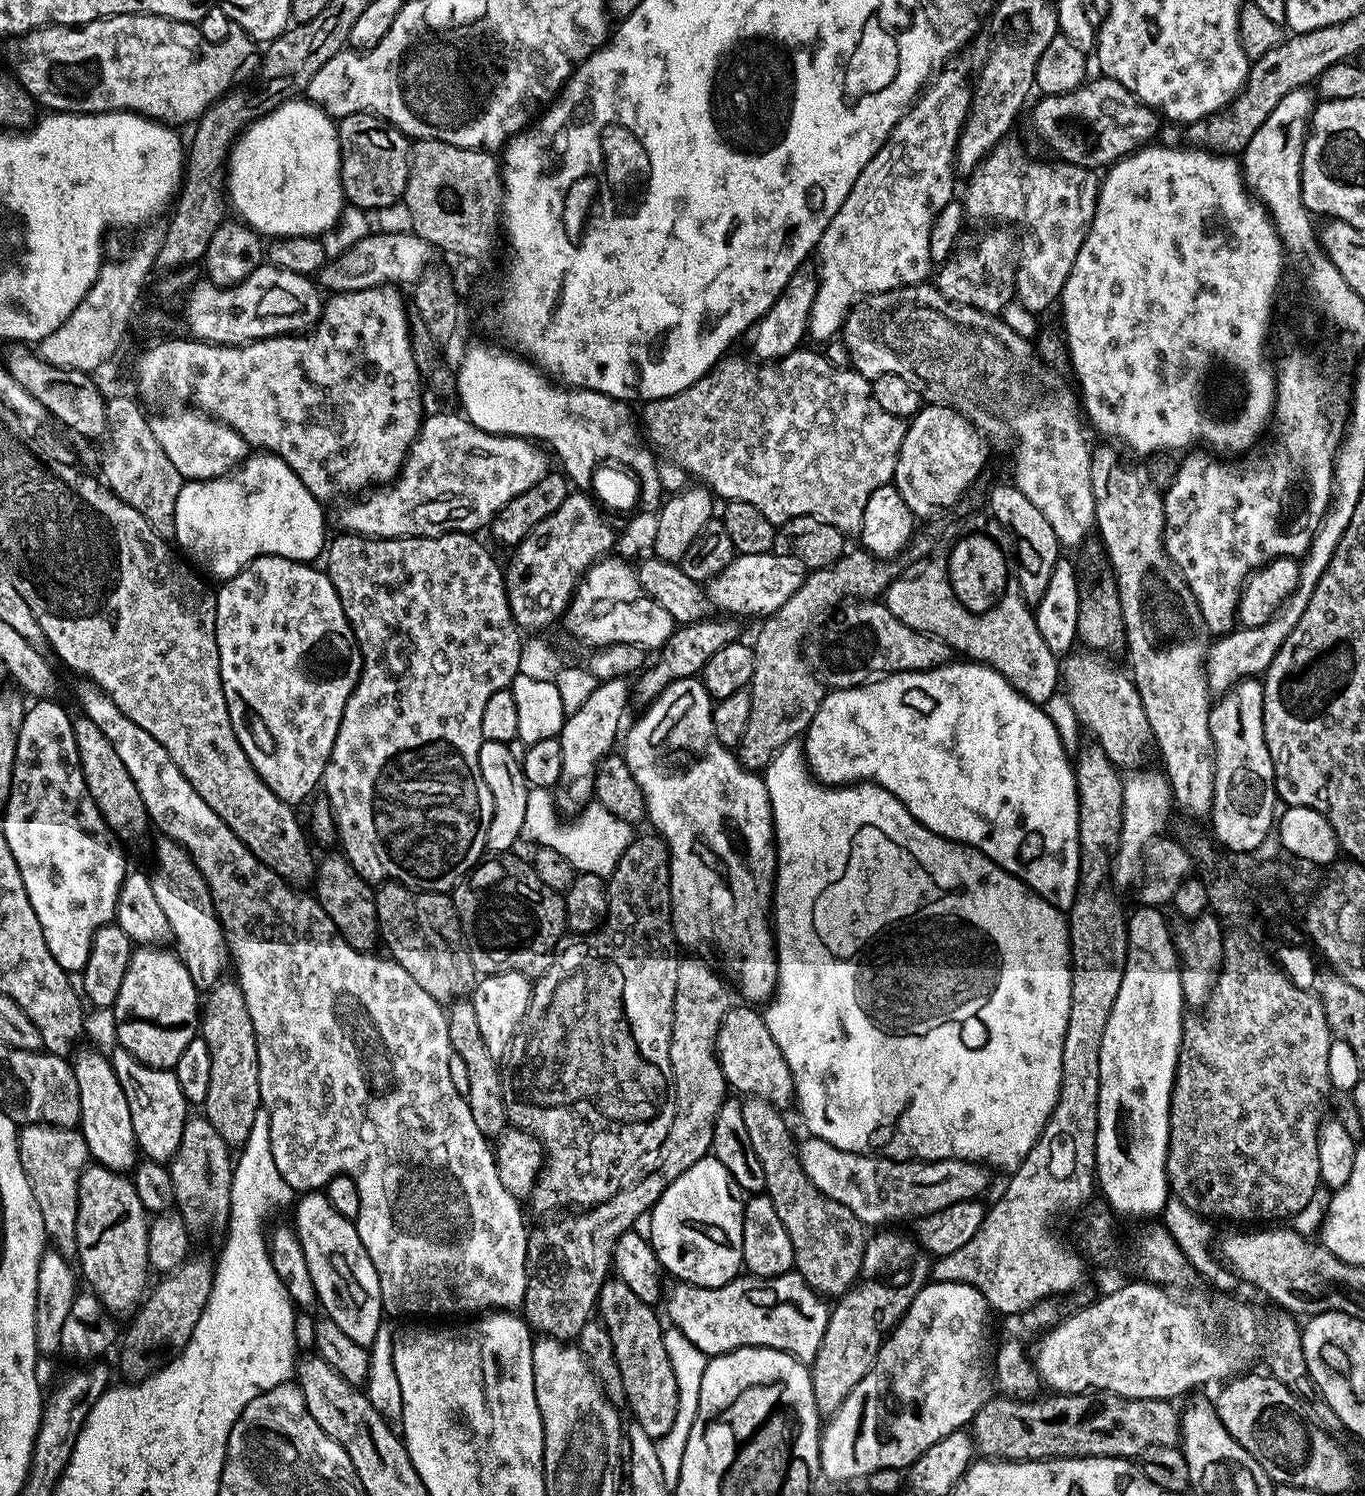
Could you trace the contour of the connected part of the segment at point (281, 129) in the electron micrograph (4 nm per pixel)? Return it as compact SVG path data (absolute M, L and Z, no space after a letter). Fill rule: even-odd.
M307 98L288 100L243 129L226 161L226 196L244 224L264 238L322 237L335 227L346 207L340 177L338 124Z

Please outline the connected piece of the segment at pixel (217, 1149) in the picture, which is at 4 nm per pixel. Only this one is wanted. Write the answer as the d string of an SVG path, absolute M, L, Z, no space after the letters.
M203 1114L189 1115L182 1130L182 1142L170 1161L170 1167L174 1178L175 1207L189 1233L223 1233L227 1229L230 1214L234 1152Z

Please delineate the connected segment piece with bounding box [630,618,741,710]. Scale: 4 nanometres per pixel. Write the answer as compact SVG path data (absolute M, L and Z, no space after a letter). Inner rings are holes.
M709 618L700 620L697 624L685 624L673 631L672 637L664 643L663 648L659 649L657 656L660 657L657 658L656 664L649 663L635 677L635 680L637 679L636 684L634 680L631 685L630 700L635 707L637 704L637 709L643 710L649 704L653 704L662 694L662 690L666 690L666 686L670 686L675 680L691 680L699 677L700 672L706 666L706 662L710 662L710 657L717 650L722 650L722 646L737 643L741 639L740 628L735 624L735 622L737 623L735 619L716 619Z

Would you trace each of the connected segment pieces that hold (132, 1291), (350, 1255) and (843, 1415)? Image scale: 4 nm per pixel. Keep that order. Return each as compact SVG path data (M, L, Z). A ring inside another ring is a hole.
M92 1162L80 1176L78 1186L78 1222L76 1223L76 1254L78 1272L87 1287L102 1301L105 1308L113 1314L120 1312L135 1313L149 1291L148 1276L148 1225L150 1214L142 1206L142 1198L138 1198L138 1190L134 1190L131 1179L123 1172L115 1172Z
M320 1190L301 1195L295 1201L295 1208L296 1237L300 1240L302 1254L306 1254L306 1266L316 1287L319 1307L324 1307L323 1315L336 1322L354 1342L371 1346L382 1323L380 1283L378 1270L374 1270L366 1246L362 1246L362 1238L358 1238L355 1223L338 1214Z
M929 1282L924 1285L924 1289L913 1298L912 1304L908 1307L908 1313L905 1314L899 1324L892 1329L890 1335L885 1339L884 1345L880 1348L876 1356L874 1366L850 1390L846 1396L846 1402L838 1406L838 1410L827 1417L820 1433L820 1472L828 1480L856 1480L867 1478L872 1472L880 1468L897 1468L899 1470L907 1469L916 1463L916 1459L930 1446L934 1446L942 1438L946 1438L951 1432L959 1432L965 1426L971 1425L976 1412L987 1400L991 1400L994 1395L994 1352L990 1347L988 1349L988 1316L990 1309L986 1298L974 1286L969 1284L955 1284L954 1282Z

